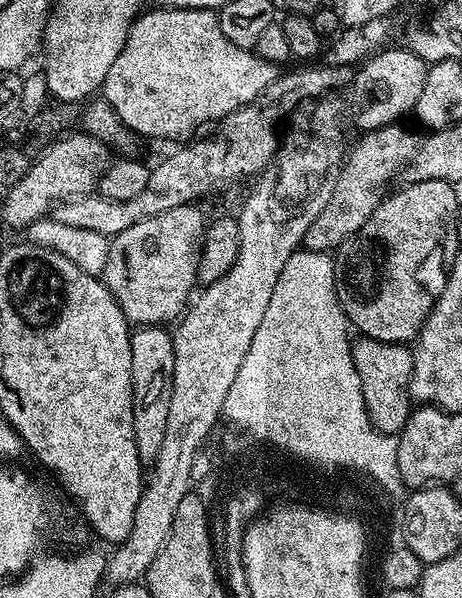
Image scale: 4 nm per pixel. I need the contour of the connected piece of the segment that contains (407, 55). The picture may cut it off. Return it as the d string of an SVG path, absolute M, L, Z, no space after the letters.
M384 48L378 54L372 54L354 71L349 87L351 114L360 126L360 131L380 130L382 126L398 123L406 114L410 115L414 111L417 96L421 96L428 63L423 62L421 56L417 56L412 50L391 49Z

